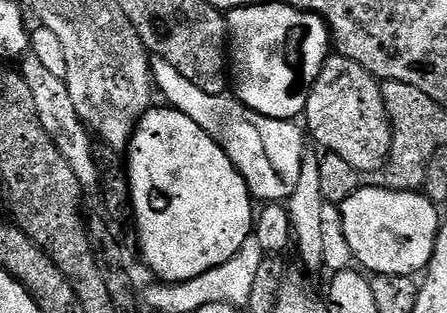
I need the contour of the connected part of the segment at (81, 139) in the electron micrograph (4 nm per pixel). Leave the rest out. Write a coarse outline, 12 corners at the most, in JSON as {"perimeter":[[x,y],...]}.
{"perimeter":[[32,53],[19,72],[38,120],[89,193],[99,187],[93,137],[66,80]]}

